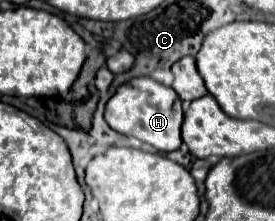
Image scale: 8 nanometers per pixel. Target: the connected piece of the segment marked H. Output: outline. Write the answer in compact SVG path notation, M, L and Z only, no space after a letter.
M140 76L122 84L116 90L116 94L108 100L104 116L110 128L114 128L116 132L136 136L160 152L172 152L182 146L182 100L172 88L166 88L164 84L152 78Z

